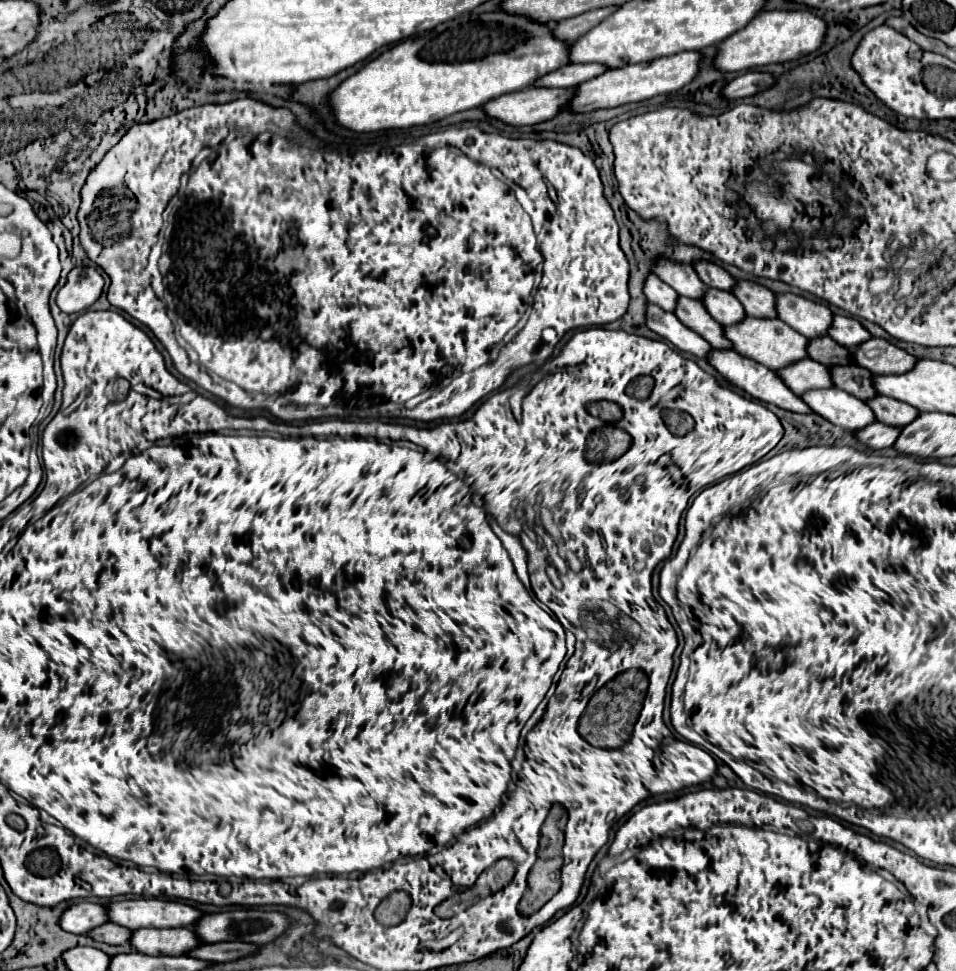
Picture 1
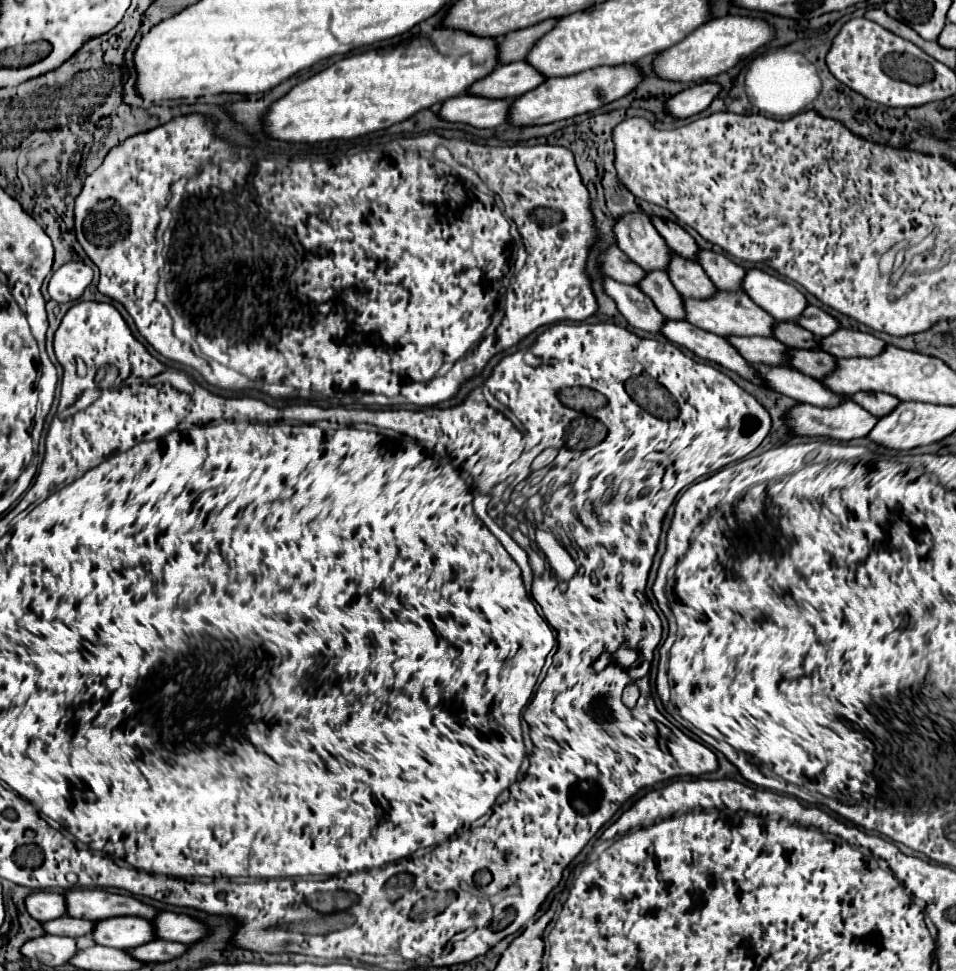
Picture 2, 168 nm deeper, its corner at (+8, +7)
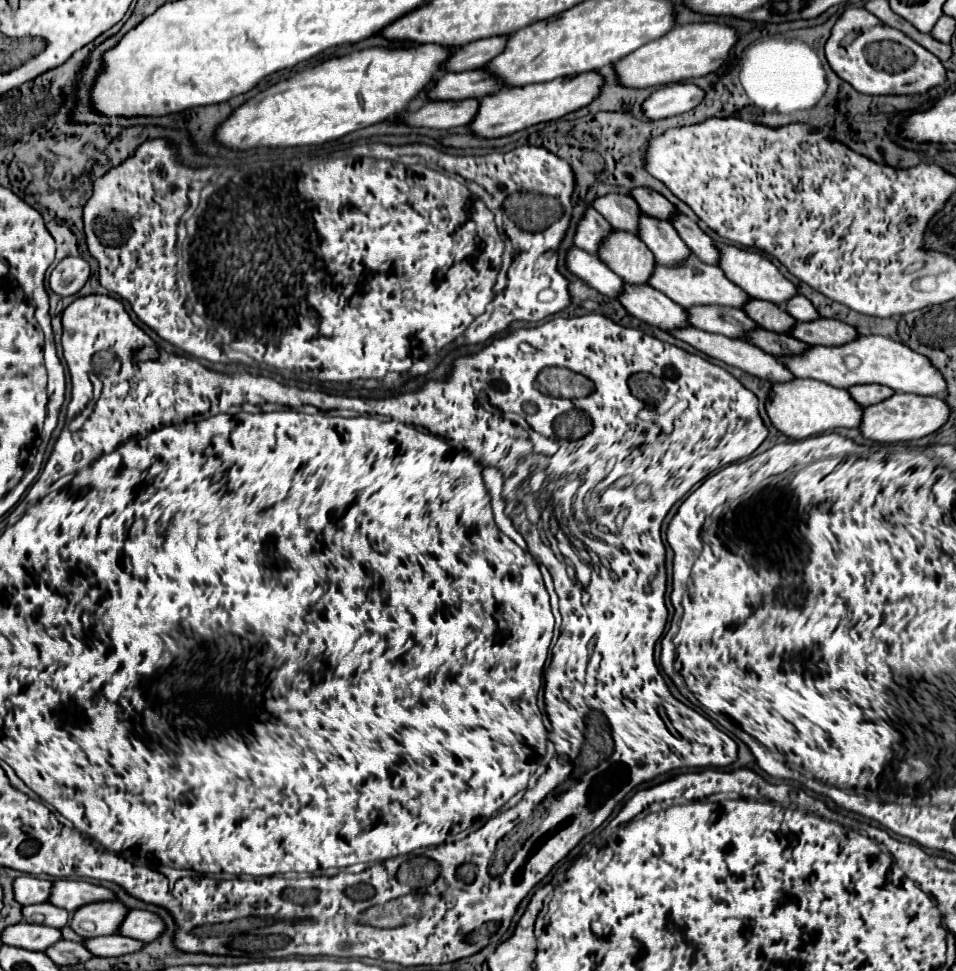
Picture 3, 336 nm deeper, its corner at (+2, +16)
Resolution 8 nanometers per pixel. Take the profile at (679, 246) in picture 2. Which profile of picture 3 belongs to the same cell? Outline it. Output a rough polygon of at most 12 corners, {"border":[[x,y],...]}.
{"border":[[632,188],[640,212],[670,220],[676,208],[650,188]]}

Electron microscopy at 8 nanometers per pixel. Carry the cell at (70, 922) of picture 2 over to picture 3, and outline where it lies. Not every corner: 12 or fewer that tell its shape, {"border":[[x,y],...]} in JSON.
{"border":[[48,902],[22,906],[24,922],[62,928],[72,914]]}

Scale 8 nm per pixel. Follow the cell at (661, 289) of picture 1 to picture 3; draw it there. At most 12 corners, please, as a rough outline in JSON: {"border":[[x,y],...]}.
{"border":[[592,206],[576,226],[574,244],[598,254],[612,226]]}

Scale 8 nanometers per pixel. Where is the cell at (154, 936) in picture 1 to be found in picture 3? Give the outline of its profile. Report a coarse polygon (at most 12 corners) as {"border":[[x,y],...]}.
{"border":[[118,900],[90,902],[68,926],[82,938],[116,934],[128,908]]}

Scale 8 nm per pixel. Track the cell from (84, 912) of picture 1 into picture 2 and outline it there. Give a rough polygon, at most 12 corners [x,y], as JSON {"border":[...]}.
{"border":[[32,893],[26,909],[42,923],[66,915],[66,897]]}

